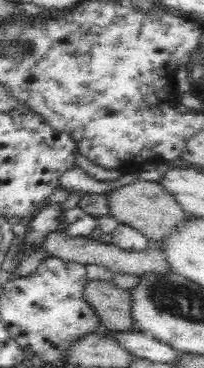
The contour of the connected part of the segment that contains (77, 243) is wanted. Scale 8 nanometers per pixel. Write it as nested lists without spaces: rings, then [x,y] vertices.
[[[57,231],[51,232],[45,238],[43,248],[52,255],[58,256],[65,261],[75,261],[84,265],[99,264],[99,266],[107,268],[112,274],[127,272],[139,276],[146,272],[164,273],[165,271],[169,271],[162,252],[151,246],[139,252],[125,252],[109,243],[101,243],[98,240],[91,239],[91,237],[69,238],[64,235],[64,232]]]

